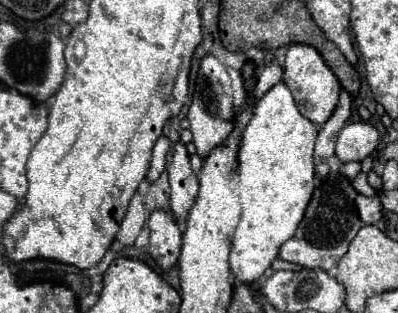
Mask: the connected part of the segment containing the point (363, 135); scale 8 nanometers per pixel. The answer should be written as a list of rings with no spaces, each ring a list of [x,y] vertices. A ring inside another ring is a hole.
[[[348,122],[336,142],[336,156],[342,162],[362,162],[380,142],[380,134],[366,122]]]

